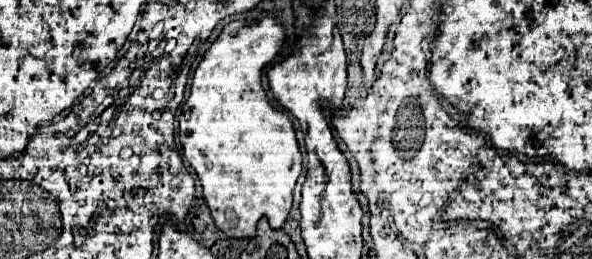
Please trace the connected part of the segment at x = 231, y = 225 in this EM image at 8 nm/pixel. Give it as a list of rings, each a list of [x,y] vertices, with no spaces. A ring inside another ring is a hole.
[[[274,16],[260,20],[260,24],[246,24],[244,20],[230,22],[218,40],[204,54],[194,82],[190,98],[182,108],[180,142],[186,160],[202,182],[202,196],[210,208],[214,224],[228,238],[254,238],[256,224],[262,216],[268,218],[270,228],[280,230],[292,208],[292,190],[302,172],[302,154],[298,150],[296,134],[290,118],[284,112],[276,112],[268,102],[262,88],[262,68],[274,60],[284,44],[284,28]]]

